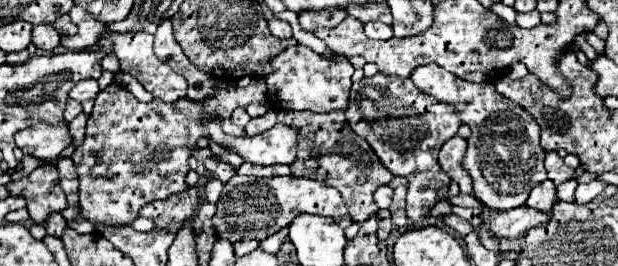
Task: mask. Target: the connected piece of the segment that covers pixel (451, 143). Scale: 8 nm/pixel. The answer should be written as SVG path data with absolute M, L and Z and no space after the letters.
M459 135L445 141L441 151L439 151L439 165L453 181L457 181L461 193L471 193L473 191L473 181L471 181L467 169L463 167L465 147L467 147L467 141L461 139Z

